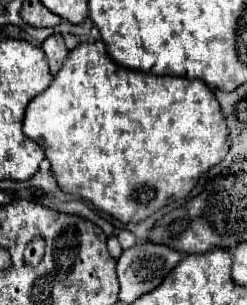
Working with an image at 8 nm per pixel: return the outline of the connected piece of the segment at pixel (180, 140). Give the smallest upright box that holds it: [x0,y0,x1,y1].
[23,40,229,222]

